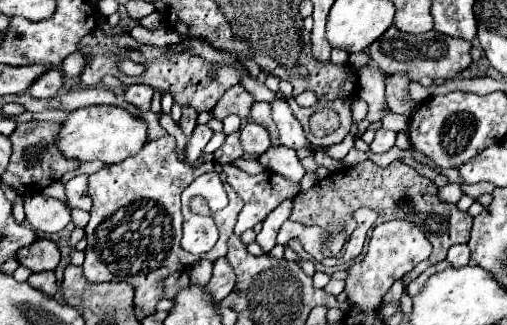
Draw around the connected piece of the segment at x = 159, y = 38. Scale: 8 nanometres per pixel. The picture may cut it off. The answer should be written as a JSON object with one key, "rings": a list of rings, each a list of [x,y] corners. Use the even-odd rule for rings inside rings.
{"rings":[[[138,25],[130,31],[130,35],[141,43],[156,47],[170,46],[172,44],[177,44],[180,41],[178,33],[168,26],[163,26],[158,30],[150,31],[145,30]]]}

